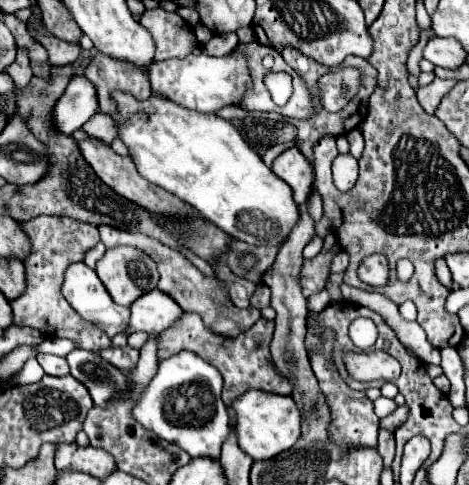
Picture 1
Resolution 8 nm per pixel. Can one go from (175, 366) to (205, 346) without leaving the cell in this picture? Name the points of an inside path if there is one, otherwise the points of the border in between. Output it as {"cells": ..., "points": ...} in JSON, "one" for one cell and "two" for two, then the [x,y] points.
{"cells":"two","points":[[159,362],[181,353],[181,350],[196,353],[198,357],[213,365],[220,372],[223,379],[221,398],[224,405],[230,409]]}

